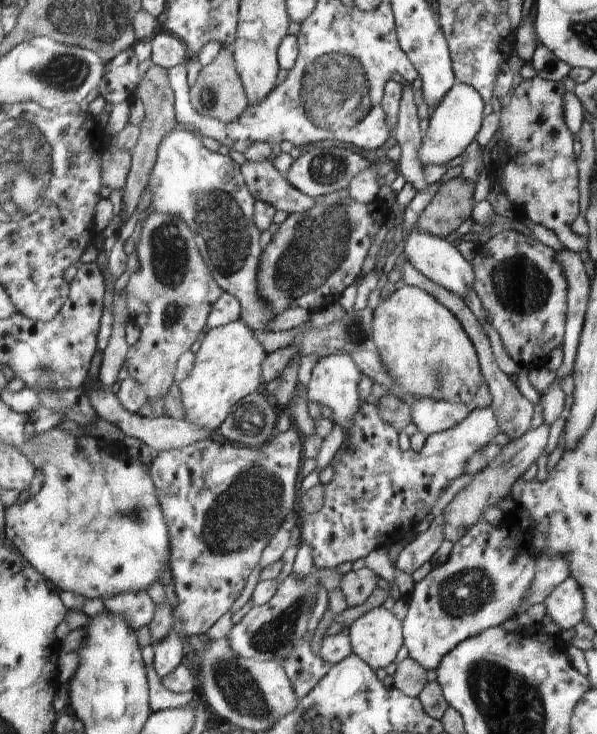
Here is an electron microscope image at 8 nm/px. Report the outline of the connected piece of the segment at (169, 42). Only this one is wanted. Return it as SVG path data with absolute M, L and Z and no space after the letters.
M162 32L153 41L153 62L168 69L178 67L188 62L191 56L186 47L187 45L175 34Z

